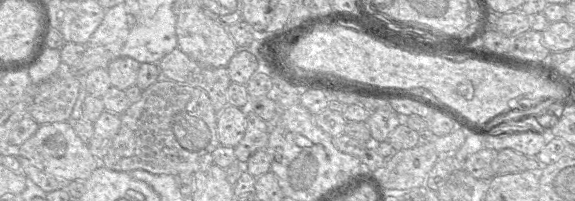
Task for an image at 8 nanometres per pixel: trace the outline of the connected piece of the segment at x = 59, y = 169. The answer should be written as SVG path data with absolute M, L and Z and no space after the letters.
M81 83L81 89L71 114L71 120L40 125L38 131L19 147L19 155L27 158L34 166L46 174L61 177L70 182L85 182L101 165L101 161L91 153L88 144L76 135L71 124L71 121L76 121L82 117L83 103L87 95L88 93Z

